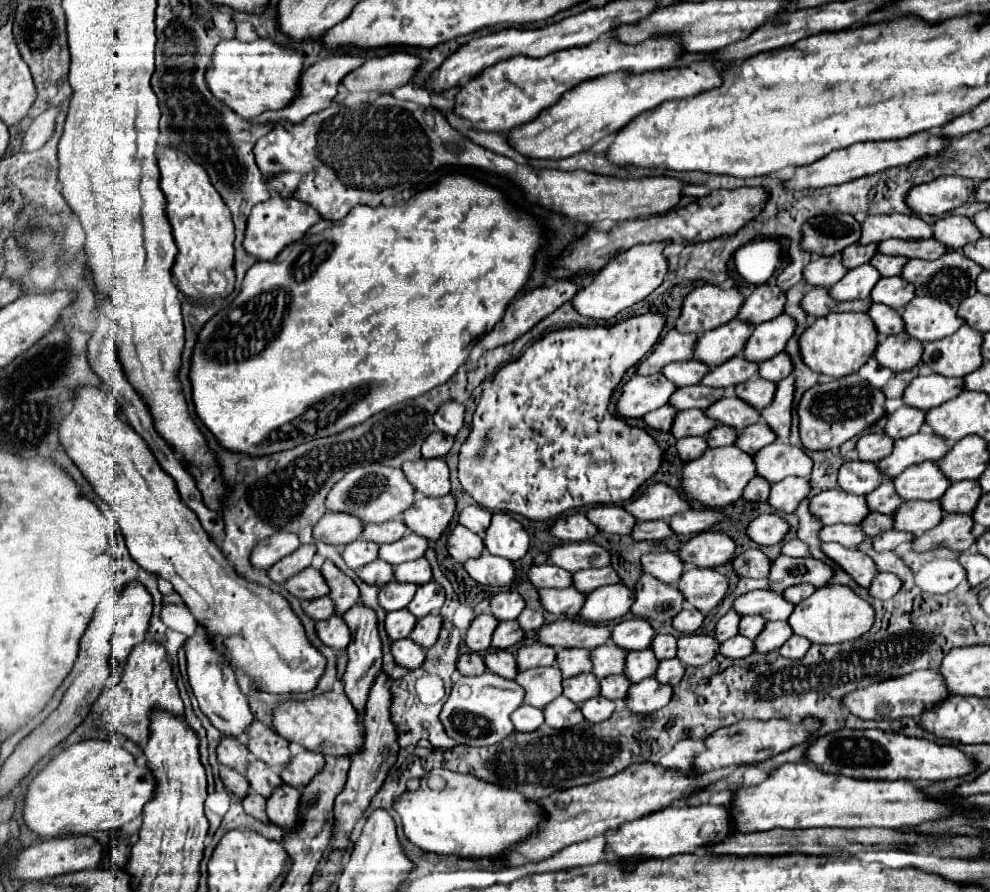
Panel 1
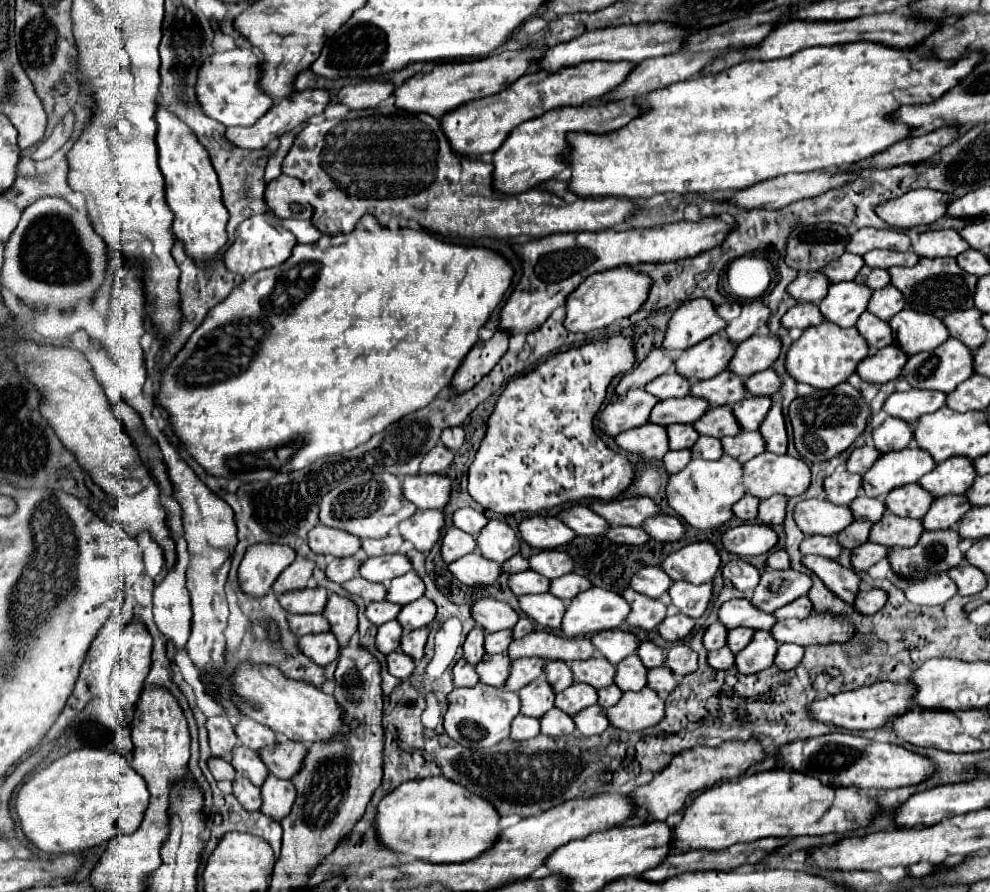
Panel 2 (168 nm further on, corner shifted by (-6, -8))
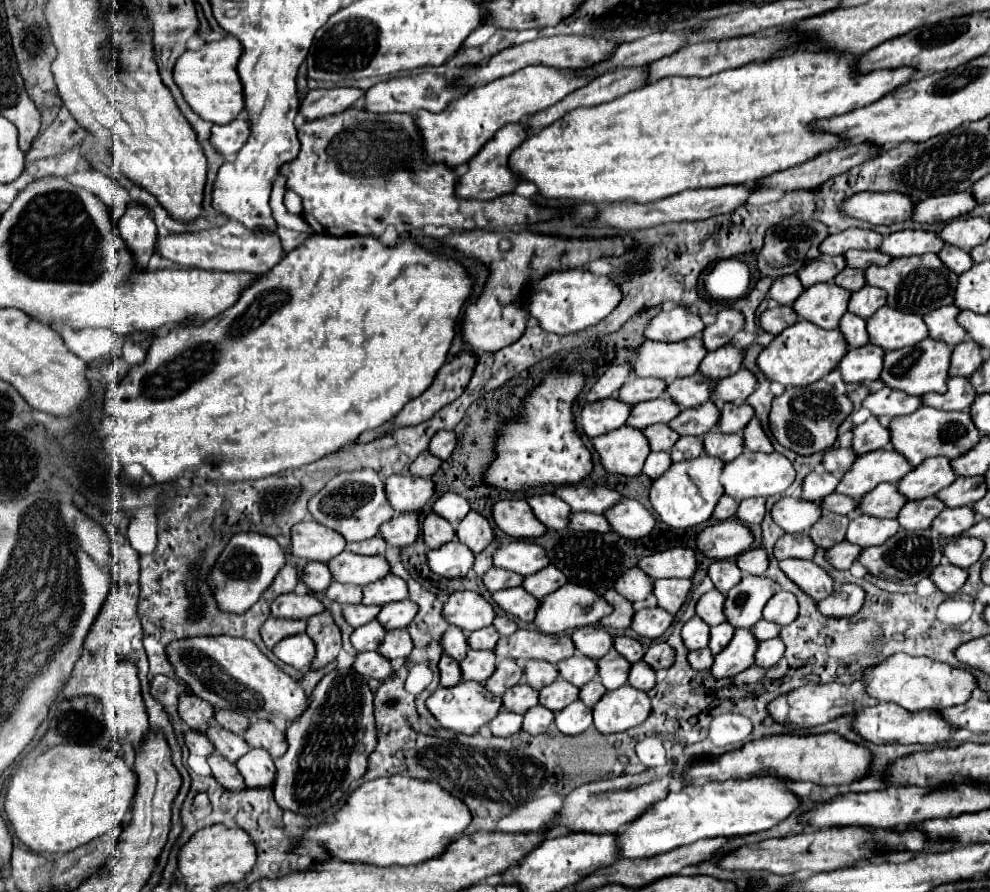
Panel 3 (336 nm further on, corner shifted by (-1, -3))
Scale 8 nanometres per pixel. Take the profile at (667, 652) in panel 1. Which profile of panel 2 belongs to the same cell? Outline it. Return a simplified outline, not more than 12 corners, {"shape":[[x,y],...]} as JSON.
{"shape":[[641,642],[637,654],[647,668],[665,664],[665,650]]}

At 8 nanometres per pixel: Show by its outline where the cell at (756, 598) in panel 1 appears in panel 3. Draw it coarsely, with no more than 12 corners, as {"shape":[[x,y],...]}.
{"shape":[[716,589],[696,603],[696,615],[704,623],[724,623],[724,595]]}

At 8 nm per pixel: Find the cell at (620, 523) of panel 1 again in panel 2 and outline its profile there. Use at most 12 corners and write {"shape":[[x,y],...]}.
{"shape":[[583,504],[559,518],[577,536],[603,536],[611,524]]}

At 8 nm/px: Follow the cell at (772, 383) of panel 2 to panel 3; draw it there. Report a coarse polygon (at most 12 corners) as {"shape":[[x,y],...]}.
{"shape":[[750,371],[716,381],[712,403],[742,403],[752,395],[756,377]]}

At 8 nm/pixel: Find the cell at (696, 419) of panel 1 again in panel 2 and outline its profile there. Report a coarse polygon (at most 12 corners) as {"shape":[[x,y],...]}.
{"shape":[[671,424],[669,448],[693,448],[699,432],[691,424]]}

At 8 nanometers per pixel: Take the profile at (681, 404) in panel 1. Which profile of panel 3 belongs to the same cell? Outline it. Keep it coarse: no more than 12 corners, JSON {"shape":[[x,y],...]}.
{"shape":[[668,397],[636,403],[626,425],[668,423],[680,407]]}

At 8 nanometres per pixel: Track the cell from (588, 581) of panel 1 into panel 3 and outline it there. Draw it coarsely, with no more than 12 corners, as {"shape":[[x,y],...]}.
{"shape":[[548,565],[526,575],[522,587],[536,599],[556,591],[568,579]]}

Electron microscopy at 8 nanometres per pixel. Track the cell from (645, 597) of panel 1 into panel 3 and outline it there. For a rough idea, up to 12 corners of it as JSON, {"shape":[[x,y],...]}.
{"shape":[[612,589],[602,597],[612,605],[612,613],[598,625],[626,629],[634,615],[632,603]]}

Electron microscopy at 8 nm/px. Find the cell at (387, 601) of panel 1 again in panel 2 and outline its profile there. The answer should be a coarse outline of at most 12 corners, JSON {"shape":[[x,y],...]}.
{"shape":[[369,602],[365,616],[381,626],[395,620],[401,604]]}

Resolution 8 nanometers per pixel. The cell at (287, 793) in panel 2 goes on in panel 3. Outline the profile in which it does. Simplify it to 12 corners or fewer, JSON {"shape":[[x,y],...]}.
{"shape":[[266,749],[236,761],[248,787],[274,783],[276,767]]}

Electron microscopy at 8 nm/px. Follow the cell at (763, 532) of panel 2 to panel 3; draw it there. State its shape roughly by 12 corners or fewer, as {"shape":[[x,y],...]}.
{"shape":[[720,521],[696,535],[708,559],[734,559],[752,543],[748,527]]}

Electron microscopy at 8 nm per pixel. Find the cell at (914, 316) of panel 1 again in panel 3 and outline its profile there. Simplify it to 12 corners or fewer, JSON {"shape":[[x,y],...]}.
{"shape":[[880,307],[866,321],[884,351],[928,337],[922,317]]}

